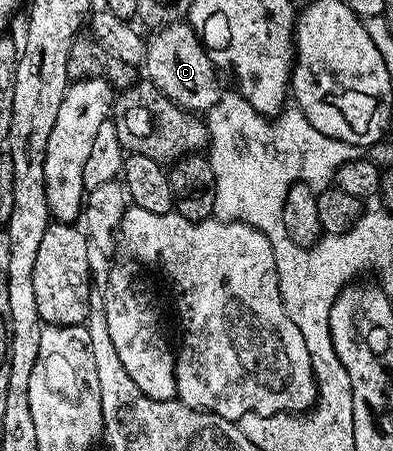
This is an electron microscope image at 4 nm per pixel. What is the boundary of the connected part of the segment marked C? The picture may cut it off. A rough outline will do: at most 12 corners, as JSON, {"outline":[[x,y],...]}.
{"outline":[[187,22],[147,37],[142,68],[167,100],[206,114],[218,70]]}

